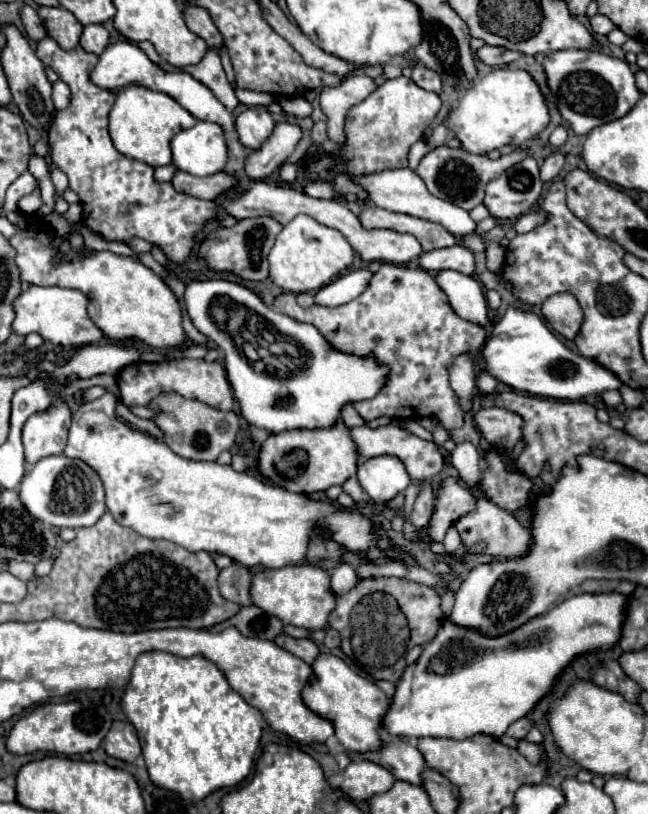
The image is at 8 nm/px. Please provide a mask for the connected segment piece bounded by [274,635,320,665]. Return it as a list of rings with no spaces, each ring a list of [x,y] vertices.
[[[280,635],[274,643],[282,649],[290,651],[292,655],[304,659],[308,665],[312,665],[316,661],[316,657],[320,655],[320,649],[312,639],[294,639],[290,635]]]

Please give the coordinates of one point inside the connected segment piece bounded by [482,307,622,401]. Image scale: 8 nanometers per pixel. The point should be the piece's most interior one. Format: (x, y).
(521, 352)

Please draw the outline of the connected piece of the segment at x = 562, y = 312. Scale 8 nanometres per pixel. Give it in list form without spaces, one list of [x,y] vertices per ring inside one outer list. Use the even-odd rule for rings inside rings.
[[[568,293],[552,295],[541,307],[541,312],[546,321],[566,339],[574,339],[584,323],[584,313],[578,301]]]

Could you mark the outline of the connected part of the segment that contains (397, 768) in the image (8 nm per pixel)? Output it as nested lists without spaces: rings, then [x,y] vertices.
[[[386,743],[376,753],[364,753],[356,755],[356,759],[368,759],[382,767],[386,767],[396,779],[408,781],[412,785],[420,785],[420,773],[428,769],[424,755],[406,743]]]

